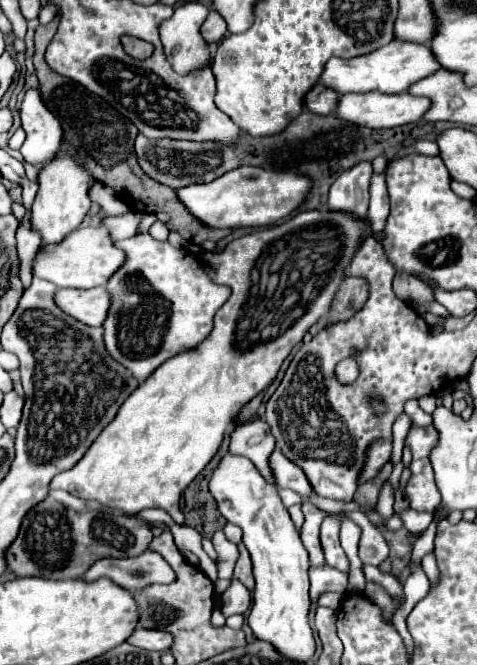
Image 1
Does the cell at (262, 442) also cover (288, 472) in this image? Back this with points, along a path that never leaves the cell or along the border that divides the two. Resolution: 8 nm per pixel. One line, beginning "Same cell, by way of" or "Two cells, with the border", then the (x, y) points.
Two cells, with the border (275, 448), (275, 451), (272, 453), (272, 456), (270, 457), (270, 467), (272, 468), (272, 473), (274, 473), (277, 486)

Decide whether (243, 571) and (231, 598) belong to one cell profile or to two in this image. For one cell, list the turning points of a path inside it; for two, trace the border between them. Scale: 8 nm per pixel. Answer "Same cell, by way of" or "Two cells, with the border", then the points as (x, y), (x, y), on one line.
Two cells, with the border (233, 578), (236, 578), (248, 591), (252, 592)

